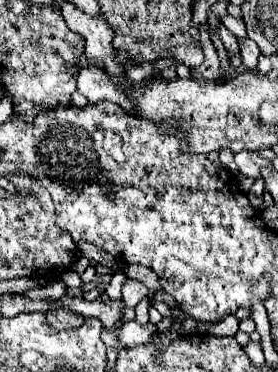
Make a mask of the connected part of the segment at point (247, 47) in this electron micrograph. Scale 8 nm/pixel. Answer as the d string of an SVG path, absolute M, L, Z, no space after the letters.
M240 39L240 55L244 61L246 69L256 69L258 65L258 57L260 57L260 49L252 39Z

